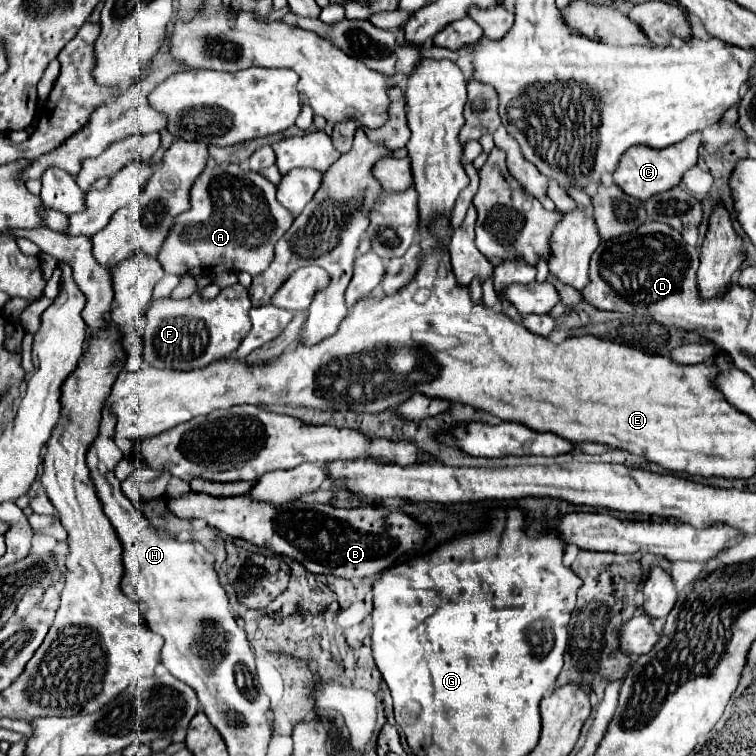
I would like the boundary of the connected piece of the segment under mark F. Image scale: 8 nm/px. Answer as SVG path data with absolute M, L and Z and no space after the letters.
M207 279L197 281L197 289L187 299L153 299L145 313L145 333L143 333L143 359L153 367L171 367L171 369L201 369L213 359L231 357L239 343L245 339L245 333L251 329L249 309L251 299L247 289L241 283L221 289L215 299L203 299L201 291L205 289Z

